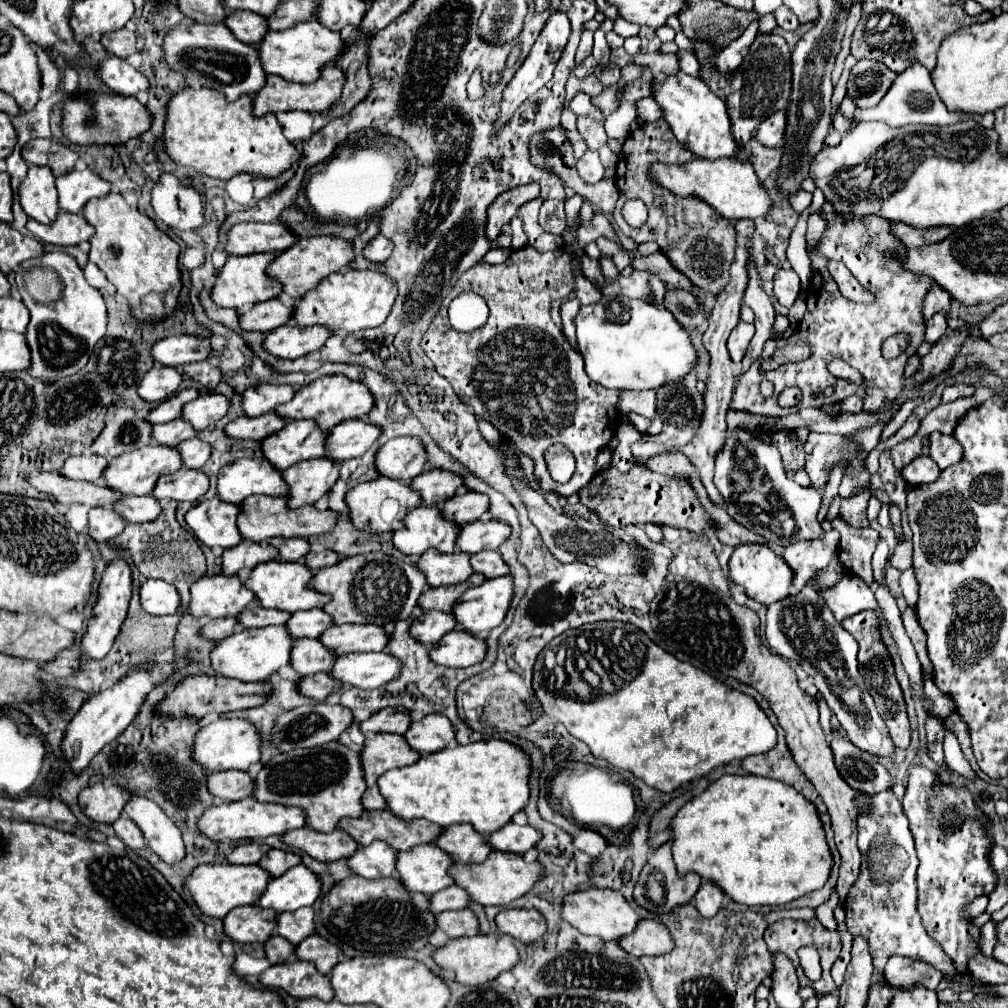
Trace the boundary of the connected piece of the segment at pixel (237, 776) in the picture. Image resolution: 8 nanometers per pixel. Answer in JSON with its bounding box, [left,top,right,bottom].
[206,770,254,802]

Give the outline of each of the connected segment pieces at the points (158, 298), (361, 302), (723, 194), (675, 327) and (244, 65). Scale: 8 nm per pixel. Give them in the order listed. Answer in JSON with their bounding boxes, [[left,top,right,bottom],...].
[[82,192,182,322],[294,270,396,332],[648,158,770,220],[574,296,696,390],[164,24,266,100]]

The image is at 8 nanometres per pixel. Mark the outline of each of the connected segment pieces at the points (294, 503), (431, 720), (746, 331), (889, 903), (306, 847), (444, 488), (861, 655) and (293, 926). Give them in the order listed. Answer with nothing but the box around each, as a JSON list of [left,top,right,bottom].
[[282,458,338,508],[404,714,456,756],[728,322,754,362],[844,790,998,1002],[282,828,358,862],[410,470,462,506],[842,610,910,750],[276,908,314,946]]

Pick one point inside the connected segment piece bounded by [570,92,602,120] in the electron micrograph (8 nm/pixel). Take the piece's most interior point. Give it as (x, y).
(582, 104)

